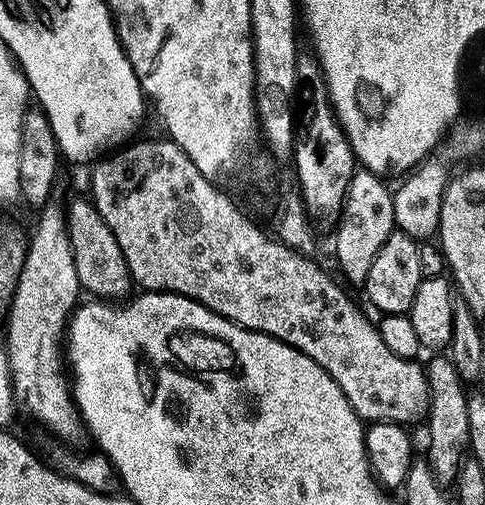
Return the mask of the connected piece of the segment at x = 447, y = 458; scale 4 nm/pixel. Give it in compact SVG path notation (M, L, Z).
M436 354L430 362L426 362L426 373L428 375L429 387L429 412L427 414L427 422L429 421L429 457L427 456L427 464L433 473L433 478L440 481L442 486L449 487L457 480L457 472L462 461L467 456L469 448L468 437L468 421L467 407L468 396L465 383L459 379L458 372L455 371L454 363L444 354Z

